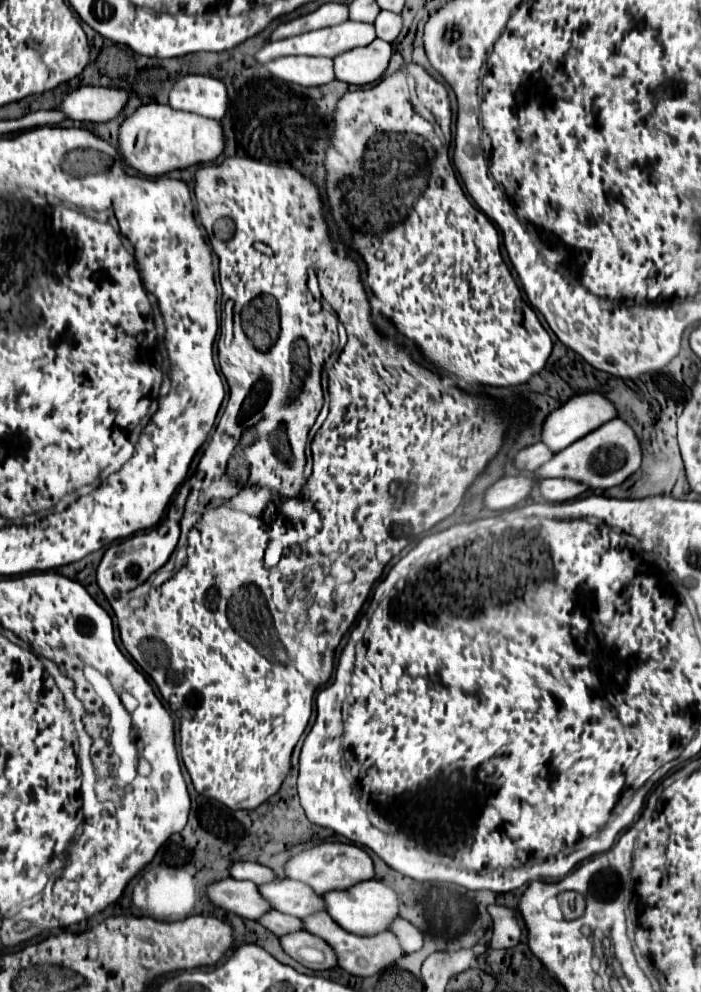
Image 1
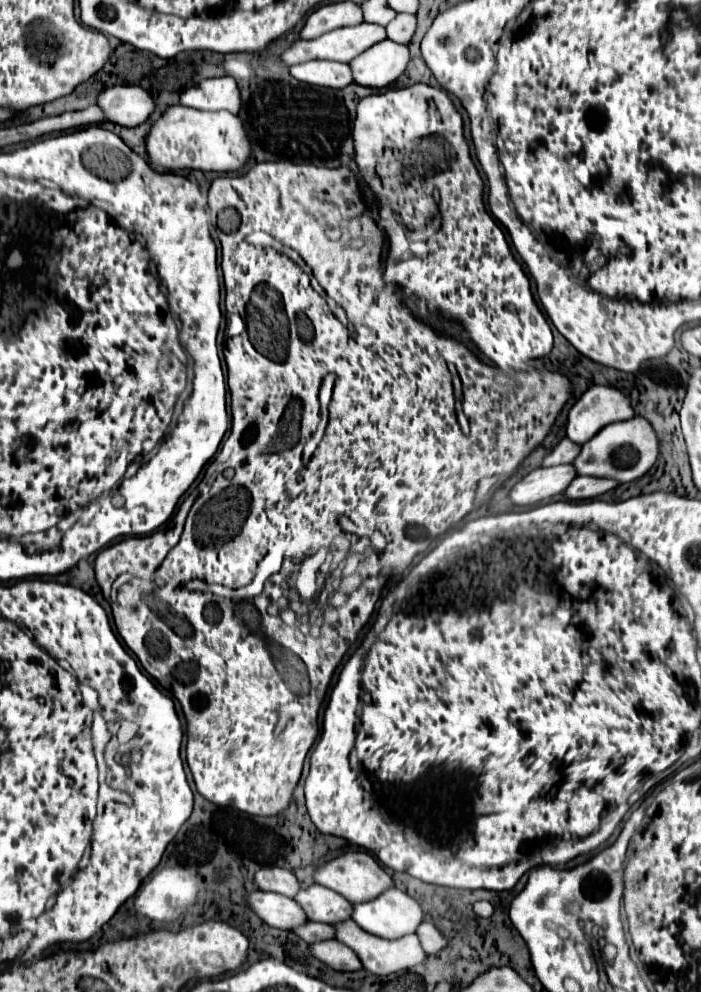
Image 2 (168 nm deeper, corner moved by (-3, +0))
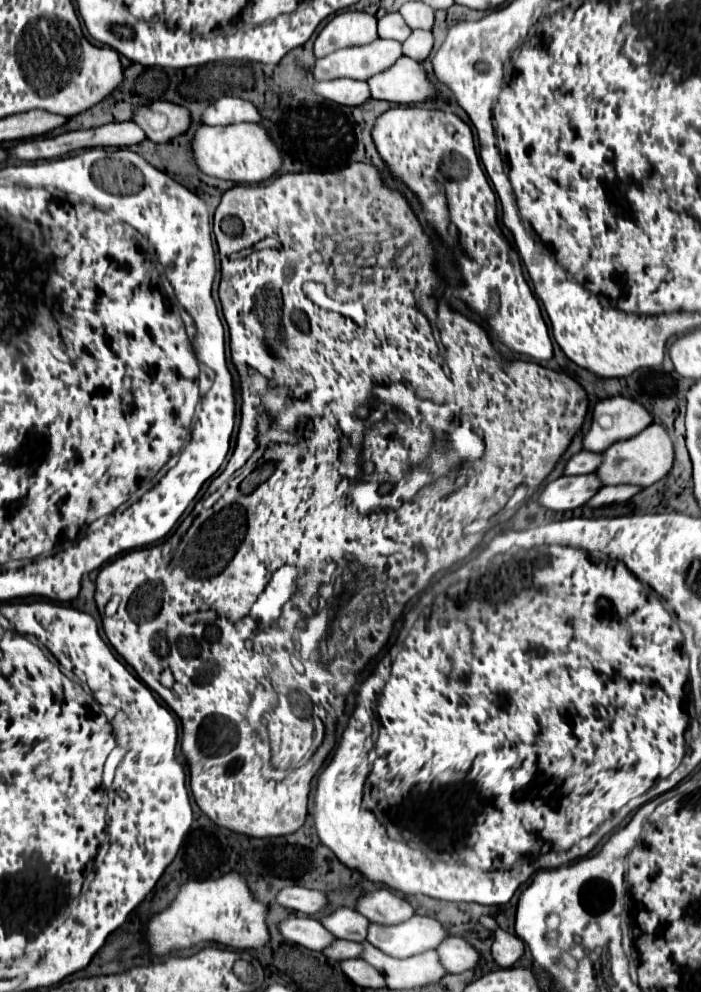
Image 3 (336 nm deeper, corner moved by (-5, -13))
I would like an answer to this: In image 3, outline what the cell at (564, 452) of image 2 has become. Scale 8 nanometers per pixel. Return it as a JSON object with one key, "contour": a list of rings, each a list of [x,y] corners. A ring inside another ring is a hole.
{"contour":[[[580,451],[572,455],[564,467],[564,475],[584,475],[584,473],[594,473],[596,465],[600,465],[600,453],[588,453]]]}

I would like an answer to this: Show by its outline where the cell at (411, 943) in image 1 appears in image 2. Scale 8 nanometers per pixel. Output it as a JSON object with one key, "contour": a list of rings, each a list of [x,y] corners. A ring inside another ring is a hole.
{"contour":[[[430,922],[420,924],[420,928],[418,928],[416,934],[420,936],[420,942],[422,942],[422,948],[426,950],[426,954],[438,954],[448,944],[446,938],[444,938],[444,934],[434,924],[430,924]]]}

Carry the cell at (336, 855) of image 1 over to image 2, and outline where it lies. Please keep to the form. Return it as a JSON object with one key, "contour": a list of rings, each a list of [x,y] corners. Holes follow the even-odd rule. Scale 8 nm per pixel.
{"contour":[[[346,852],[326,864],[322,864],[316,874],[314,880],[338,894],[342,894],[346,900],[350,900],[352,904],[358,902],[366,902],[366,900],[374,900],[374,896],[380,896],[386,888],[394,886],[394,880],[382,870],[382,866],[366,852]]]}

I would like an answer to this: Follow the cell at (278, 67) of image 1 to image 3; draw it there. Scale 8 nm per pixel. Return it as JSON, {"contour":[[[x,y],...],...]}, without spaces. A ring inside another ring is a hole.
{"contour":[[[330,79],[330,81],[316,81],[312,91],[324,99],[336,101],[340,105],[362,105],[370,93],[366,81],[356,79]]]}

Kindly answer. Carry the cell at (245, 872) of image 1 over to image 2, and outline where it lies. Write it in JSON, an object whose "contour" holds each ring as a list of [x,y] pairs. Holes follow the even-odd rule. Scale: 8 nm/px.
{"contour":[[[274,866],[258,870],[254,882],[260,890],[286,894],[290,898],[294,898],[300,890],[300,882],[298,882],[298,878],[294,876],[292,870],[282,870],[282,868],[274,868]]]}

